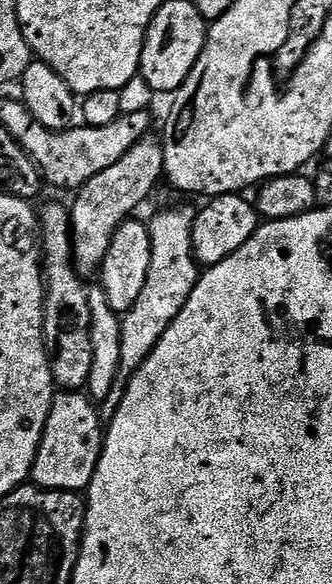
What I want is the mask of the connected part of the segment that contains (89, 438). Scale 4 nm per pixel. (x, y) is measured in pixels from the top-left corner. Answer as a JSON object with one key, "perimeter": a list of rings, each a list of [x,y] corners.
{"perimeter":[[[60,392],[53,397],[50,416],[46,420],[44,435],[32,465],[31,481],[41,490],[87,491],[90,480],[96,471],[100,452],[104,449],[105,427],[102,425],[102,414],[97,403],[84,392]]]}

